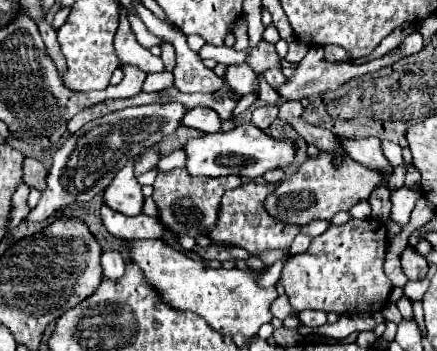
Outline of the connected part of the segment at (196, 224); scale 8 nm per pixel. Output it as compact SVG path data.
M173 169L167 173L159 173L153 183L153 201L159 209L159 221L181 239L181 235L197 237L205 235L211 225L219 219L219 201L227 189L239 187L243 183L241 177L227 175L227 177L191 177L187 169Z

